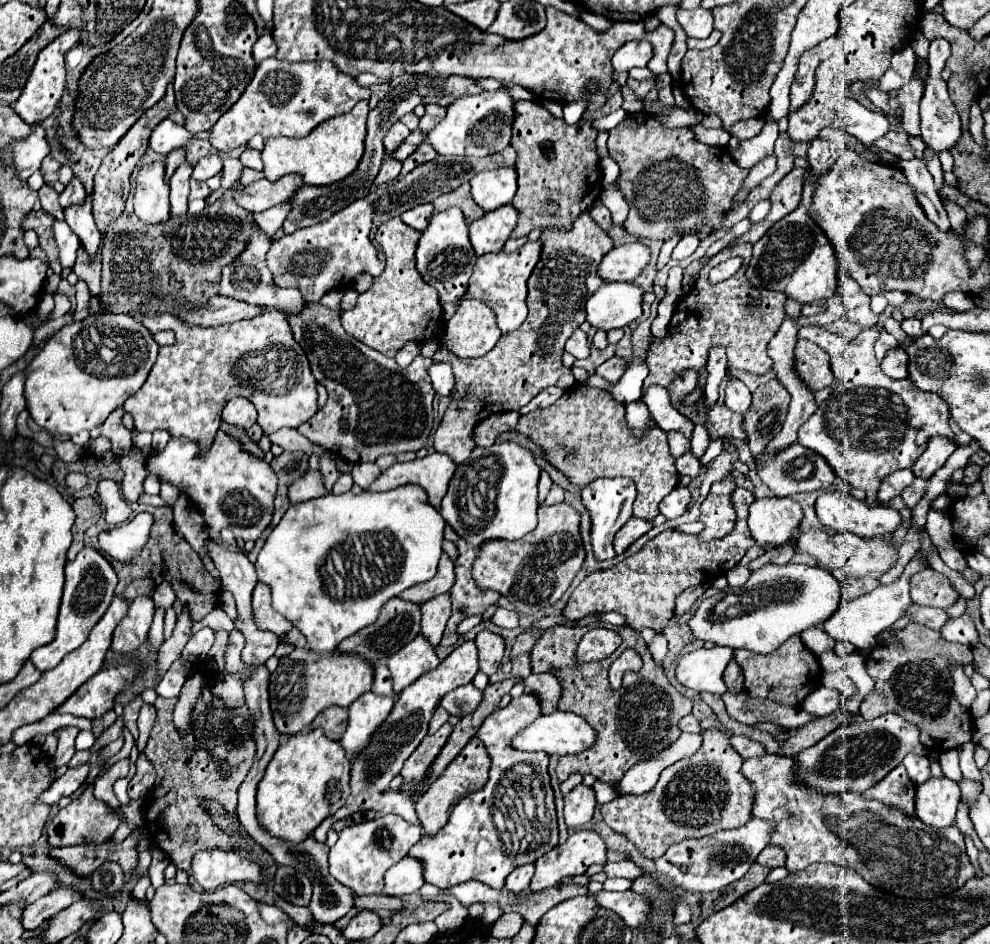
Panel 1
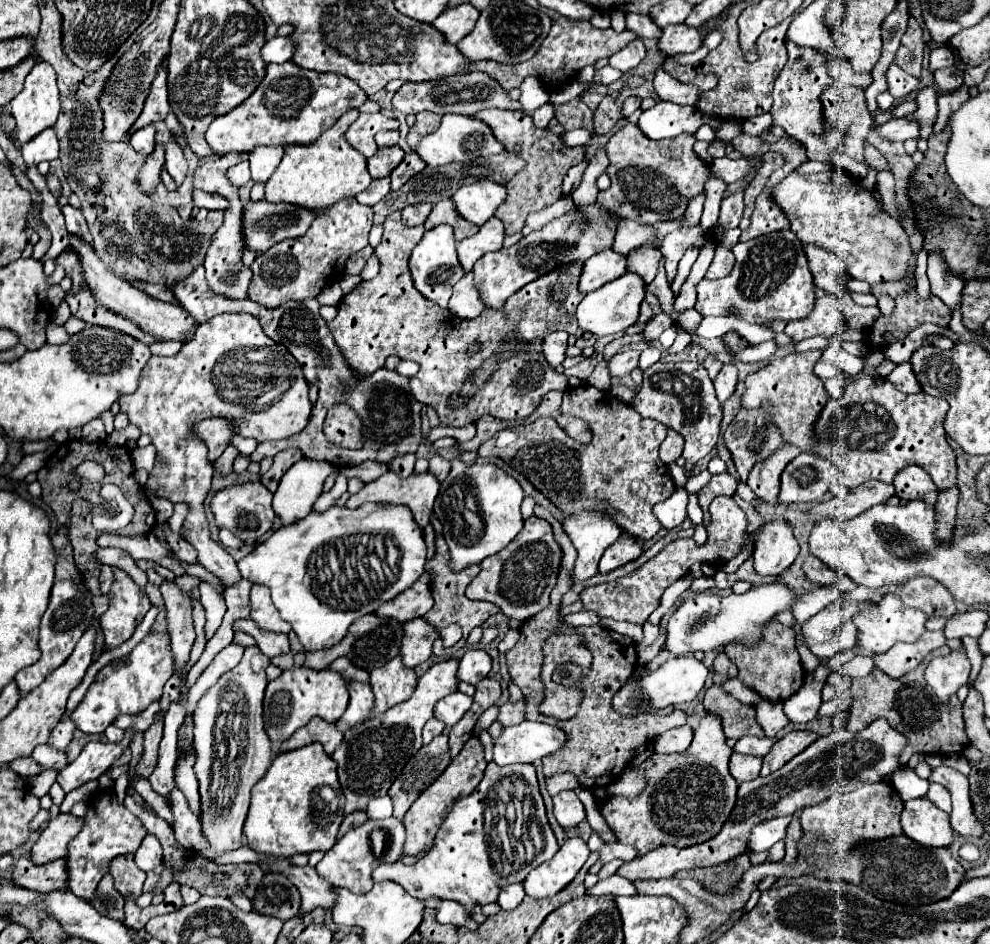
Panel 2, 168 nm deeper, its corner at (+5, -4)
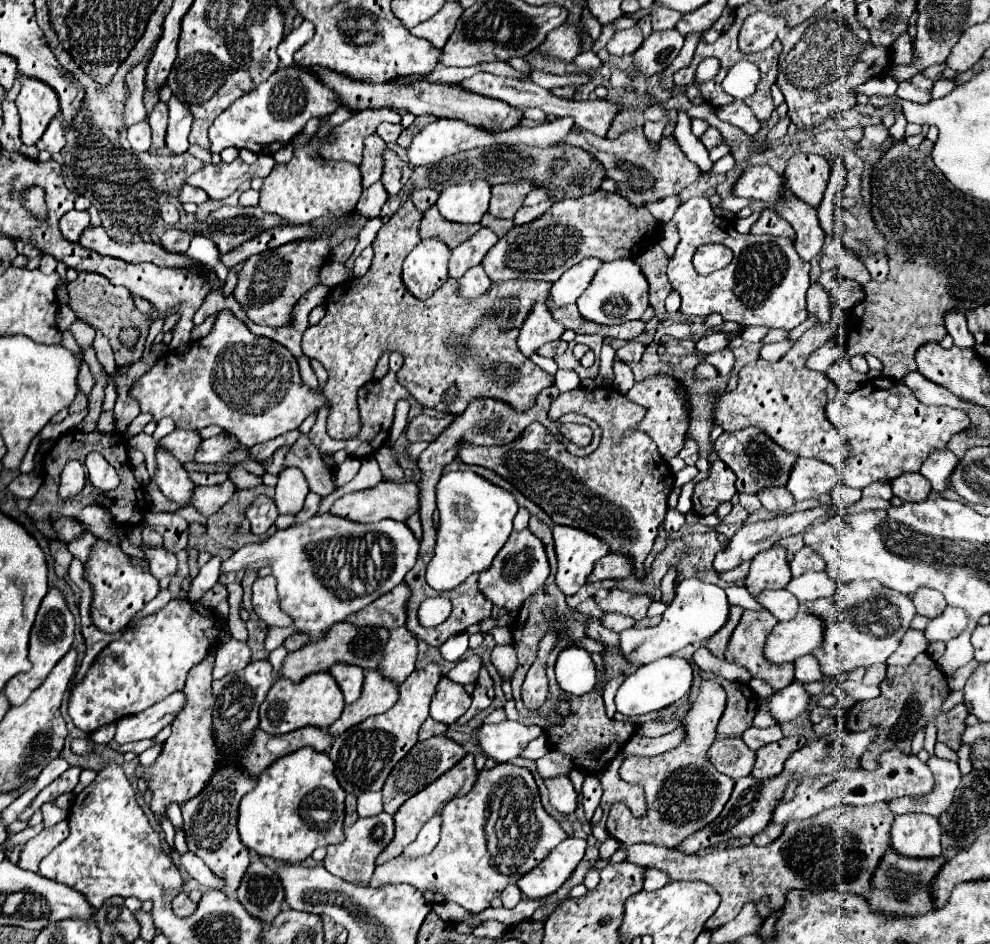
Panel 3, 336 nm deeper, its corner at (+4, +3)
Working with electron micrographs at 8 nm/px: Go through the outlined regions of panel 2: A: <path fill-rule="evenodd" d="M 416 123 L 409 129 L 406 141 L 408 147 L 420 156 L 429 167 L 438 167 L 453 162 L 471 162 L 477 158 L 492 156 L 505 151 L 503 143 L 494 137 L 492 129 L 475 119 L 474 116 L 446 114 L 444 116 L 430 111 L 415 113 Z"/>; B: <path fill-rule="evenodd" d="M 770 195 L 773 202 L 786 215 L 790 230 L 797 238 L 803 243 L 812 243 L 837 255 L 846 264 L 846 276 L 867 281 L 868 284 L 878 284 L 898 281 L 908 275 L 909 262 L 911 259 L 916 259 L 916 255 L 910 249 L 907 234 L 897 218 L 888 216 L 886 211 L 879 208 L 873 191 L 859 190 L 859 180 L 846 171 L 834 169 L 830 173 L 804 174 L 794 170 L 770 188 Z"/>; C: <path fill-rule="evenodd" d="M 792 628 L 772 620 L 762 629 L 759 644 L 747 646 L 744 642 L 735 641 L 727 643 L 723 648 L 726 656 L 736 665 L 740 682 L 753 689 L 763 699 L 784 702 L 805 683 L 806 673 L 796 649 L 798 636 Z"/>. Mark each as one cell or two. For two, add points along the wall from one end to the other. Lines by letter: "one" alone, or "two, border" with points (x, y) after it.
A: two, border (442, 116), (438, 125), (415, 146), (415, 150)
B: one
C: one

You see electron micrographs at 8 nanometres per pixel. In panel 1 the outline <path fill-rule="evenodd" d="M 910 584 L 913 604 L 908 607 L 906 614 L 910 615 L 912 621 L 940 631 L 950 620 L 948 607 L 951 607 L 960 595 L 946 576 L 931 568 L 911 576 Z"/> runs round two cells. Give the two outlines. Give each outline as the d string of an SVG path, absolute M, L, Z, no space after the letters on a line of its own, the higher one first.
M931 568L911 576L910 584L911 600L916 605L947 610L960 596L946 576Z
M912 604L908 607L906 614L910 615L912 621L934 631L940 631L941 627L950 620L947 610L931 606Z

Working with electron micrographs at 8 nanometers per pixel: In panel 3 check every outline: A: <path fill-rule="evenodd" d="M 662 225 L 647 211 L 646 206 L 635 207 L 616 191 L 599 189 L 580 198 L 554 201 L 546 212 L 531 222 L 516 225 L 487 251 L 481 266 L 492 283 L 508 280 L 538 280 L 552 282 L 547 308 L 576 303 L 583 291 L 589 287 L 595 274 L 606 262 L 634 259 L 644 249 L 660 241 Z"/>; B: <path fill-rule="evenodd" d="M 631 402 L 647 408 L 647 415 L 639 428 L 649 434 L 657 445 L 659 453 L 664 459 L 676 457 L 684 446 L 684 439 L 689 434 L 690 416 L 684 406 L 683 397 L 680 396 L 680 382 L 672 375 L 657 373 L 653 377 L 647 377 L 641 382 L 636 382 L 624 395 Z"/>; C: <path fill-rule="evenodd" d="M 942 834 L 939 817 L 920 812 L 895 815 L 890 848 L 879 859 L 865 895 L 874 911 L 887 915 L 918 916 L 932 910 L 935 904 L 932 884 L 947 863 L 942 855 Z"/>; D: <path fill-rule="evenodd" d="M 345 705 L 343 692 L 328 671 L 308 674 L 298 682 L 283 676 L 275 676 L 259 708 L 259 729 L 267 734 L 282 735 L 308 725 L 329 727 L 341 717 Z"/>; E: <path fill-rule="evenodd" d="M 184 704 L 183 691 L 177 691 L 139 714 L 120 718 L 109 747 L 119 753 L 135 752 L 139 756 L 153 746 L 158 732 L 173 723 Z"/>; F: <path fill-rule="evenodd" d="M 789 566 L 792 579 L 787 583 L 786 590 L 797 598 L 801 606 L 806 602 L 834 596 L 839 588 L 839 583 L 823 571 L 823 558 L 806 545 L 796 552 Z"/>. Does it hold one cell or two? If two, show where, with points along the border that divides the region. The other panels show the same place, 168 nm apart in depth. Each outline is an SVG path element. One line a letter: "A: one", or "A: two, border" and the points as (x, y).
A: two, border (604, 262), (598, 257), (587, 256), (569, 267), (552, 282)
B: one
C: two, border (890, 848), (892, 847), (900, 853), (910, 856), (941, 855)
D: one
E: two, border (153, 739), (149, 737), (122, 744), (113, 740)
F: two, border (822, 571), (810, 570), (797, 577), (792, 577)

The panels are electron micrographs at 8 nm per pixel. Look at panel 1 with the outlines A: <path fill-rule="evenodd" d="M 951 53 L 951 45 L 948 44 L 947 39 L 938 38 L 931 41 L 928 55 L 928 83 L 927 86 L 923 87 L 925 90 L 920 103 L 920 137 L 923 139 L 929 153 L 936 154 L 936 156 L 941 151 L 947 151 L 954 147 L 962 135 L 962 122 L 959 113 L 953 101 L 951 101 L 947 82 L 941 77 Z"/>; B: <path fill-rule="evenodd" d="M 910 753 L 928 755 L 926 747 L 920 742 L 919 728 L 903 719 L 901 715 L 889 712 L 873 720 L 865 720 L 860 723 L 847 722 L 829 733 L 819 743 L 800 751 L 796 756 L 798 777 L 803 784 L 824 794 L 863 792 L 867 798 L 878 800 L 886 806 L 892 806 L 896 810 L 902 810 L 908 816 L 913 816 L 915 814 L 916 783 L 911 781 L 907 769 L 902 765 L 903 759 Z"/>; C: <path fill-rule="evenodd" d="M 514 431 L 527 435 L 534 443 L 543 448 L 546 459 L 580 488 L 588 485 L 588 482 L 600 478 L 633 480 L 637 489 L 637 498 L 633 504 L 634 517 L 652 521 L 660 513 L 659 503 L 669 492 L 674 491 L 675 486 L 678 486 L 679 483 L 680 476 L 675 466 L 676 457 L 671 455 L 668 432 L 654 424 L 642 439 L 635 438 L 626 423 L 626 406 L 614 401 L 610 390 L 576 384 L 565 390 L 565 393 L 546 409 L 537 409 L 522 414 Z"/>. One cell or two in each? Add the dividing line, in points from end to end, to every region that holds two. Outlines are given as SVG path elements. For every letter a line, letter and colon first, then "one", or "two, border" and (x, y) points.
A: one
B: two, border (901, 764), (899, 763), (883, 778), (880, 778), (863, 792)
C: one

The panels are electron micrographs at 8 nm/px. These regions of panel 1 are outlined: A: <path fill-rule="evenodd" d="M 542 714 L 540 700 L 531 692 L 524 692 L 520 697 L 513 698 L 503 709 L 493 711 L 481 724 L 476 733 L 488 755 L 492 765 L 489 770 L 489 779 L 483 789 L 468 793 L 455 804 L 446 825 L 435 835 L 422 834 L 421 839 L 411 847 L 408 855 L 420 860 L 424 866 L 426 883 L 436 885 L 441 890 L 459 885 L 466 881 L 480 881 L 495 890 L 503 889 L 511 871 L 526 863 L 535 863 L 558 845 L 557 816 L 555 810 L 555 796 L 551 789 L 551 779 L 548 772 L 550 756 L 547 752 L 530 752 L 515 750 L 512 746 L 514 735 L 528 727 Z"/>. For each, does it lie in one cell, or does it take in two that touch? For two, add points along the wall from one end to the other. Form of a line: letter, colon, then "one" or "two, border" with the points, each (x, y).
A: one

